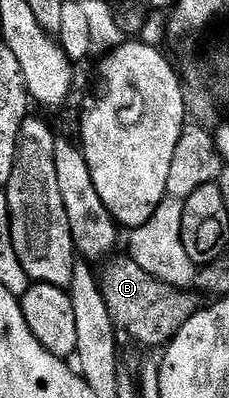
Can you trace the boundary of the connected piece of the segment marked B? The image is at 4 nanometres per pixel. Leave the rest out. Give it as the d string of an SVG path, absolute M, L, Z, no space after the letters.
M130 255L117 257L112 257L103 266L105 268L99 276L102 296L109 307L110 317L122 333L124 331L139 343L166 347L189 318L199 310L201 304L200 301L197 302L198 295L155 279L147 270L142 270L137 262L133 262Z

